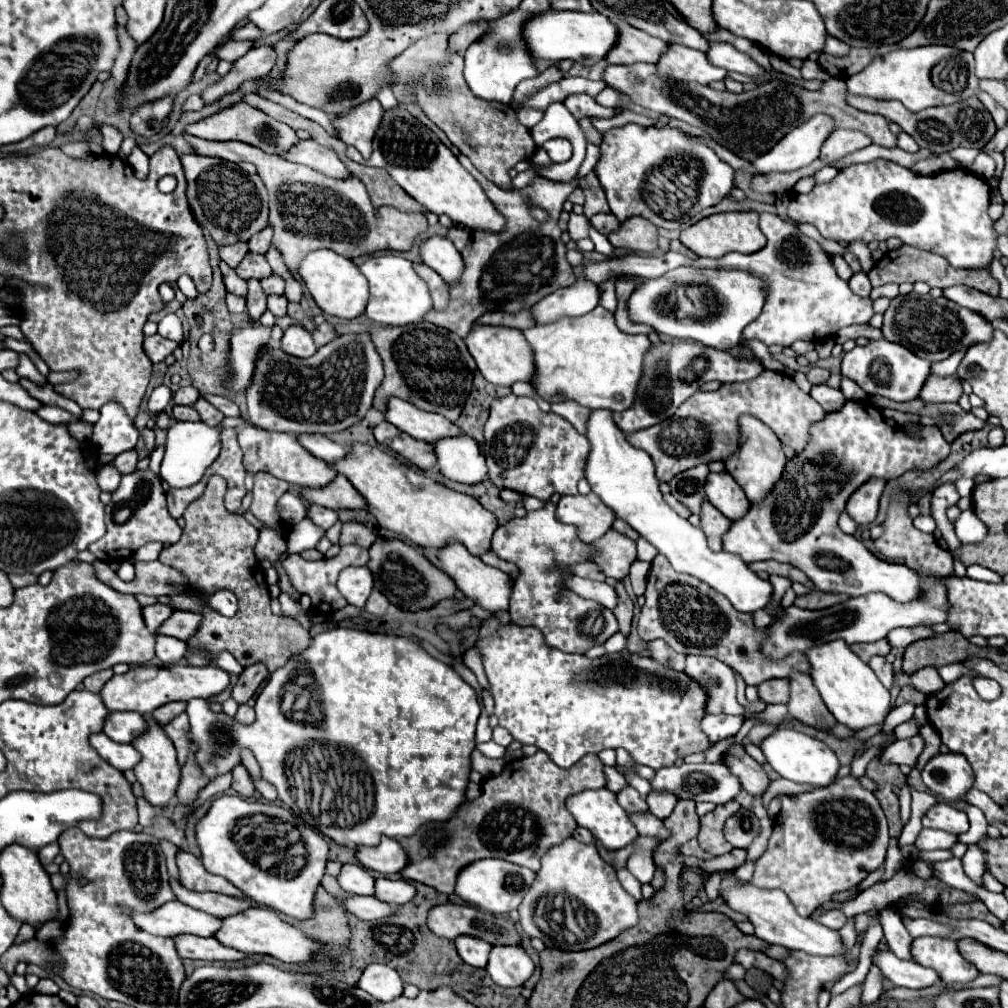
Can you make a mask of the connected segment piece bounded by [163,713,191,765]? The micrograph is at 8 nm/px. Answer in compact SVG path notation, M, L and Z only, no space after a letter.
M187 713L177 715L177 717L175 717L171 723L167 723L163 729L165 729L165 733L171 737L171 741L175 743L179 765L185 765L185 761L187 761L187 757L189 757L189 749L191 749L189 717L187 717Z

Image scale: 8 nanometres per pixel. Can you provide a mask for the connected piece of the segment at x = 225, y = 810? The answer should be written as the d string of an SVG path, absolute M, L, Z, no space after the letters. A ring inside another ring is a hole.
M239 795L217 797L211 803L207 815L199 819L195 825L197 843L201 849L201 861L205 869L209 869L209 873L225 877L239 891L243 891L249 899L257 901L259 905L271 907L295 919L309 919L309 915L313 915L315 889L325 873L327 851L329 851L327 839L319 831L303 823L299 825L301 837L297 843L291 843L287 837L263 839L263 837L257 837L255 833L249 833L243 839L235 837L239 821L247 817L245 811L259 813L259 809L273 809L273 807L275 805L263 805L259 801L245 801ZM247 857L271 857L271 863L263 861L261 865L259 861L249 861Z

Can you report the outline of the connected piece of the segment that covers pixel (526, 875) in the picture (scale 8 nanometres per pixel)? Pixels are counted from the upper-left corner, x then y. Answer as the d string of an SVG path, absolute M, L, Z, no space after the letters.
M479 859L479 861L465 865L457 873L455 895L461 897L465 903L475 905L483 911L489 911L493 915L505 915L521 905L533 879L535 879L535 873L531 869L513 865L513 863L503 861L503 859Z

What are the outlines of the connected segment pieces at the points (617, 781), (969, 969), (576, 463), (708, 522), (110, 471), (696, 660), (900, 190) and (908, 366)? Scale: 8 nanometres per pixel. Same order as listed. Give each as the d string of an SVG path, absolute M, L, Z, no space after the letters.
M605 767L603 773L605 773L605 779L607 779L607 789L609 789L609 791L617 793L617 791L621 791L621 787L627 785L627 783L625 783L625 777L623 777L615 767Z
M921 937L913 941L913 959L939 973L941 983L971 983L979 971L959 953L957 941Z
M511 393L491 403L491 415L485 423L483 455L487 457L489 479L499 489L509 487L543 501L549 501L553 493L575 495L587 453L587 439L561 415L541 411L535 399Z
M705 501L701 509L701 529L707 535L709 549L721 551L721 537L729 531L729 527L731 521L725 515L721 515L709 501Z
M101 463L99 469L95 471L95 477L97 477L97 483L103 491L113 491L121 479L121 473L115 469L113 463Z
M689 655L685 673L701 683L709 691L706 714L743 715L745 709L736 699L737 685L734 671L715 657Z
M877 159L871 163L849 165L839 171L833 181L815 185L805 195L791 195L789 217L795 223L811 223L819 229L825 239L833 239L837 243L853 243L863 239L871 241L887 241L889 237L899 237L905 245L931 251L949 261L955 269L987 269L995 259L997 237L995 221L989 217L989 183L971 171L951 169L941 171L937 175L917 175L911 169L905 169L893 161Z
M887 339L869 341L863 347L853 347L843 355L841 375L855 379L855 383L867 395L881 395L893 401L911 401L919 397L919 391L929 377L931 363L925 363L921 357L913 355L909 349L901 347L899 343L891 343Z

